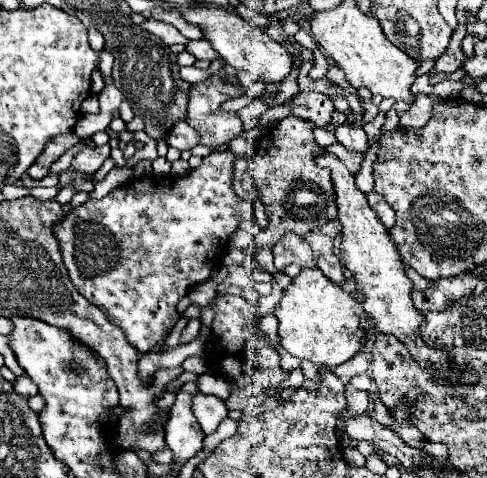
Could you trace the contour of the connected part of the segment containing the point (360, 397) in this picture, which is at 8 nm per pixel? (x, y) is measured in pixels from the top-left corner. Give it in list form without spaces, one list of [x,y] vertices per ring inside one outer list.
[[[350,384],[346,386],[346,418],[356,418],[360,414],[364,414],[368,408],[368,394],[362,390],[352,388]]]

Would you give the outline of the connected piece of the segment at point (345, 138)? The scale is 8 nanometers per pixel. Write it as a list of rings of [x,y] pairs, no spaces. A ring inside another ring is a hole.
[[[342,124],[342,126],[336,126],[334,134],[336,134],[336,140],[338,140],[342,146],[346,146],[348,150],[362,152],[362,154],[368,150],[368,134],[364,132],[362,126]]]

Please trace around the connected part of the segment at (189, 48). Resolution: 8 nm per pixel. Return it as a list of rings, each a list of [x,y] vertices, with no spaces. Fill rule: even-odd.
[[[190,40],[186,44],[186,52],[190,52],[194,58],[204,58],[204,60],[218,58],[218,54],[214,52],[214,48],[210,46],[208,40]]]

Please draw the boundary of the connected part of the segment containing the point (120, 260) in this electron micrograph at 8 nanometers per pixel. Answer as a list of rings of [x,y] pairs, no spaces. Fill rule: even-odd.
[[[220,150],[202,160],[202,164],[190,170],[186,176],[152,176],[142,180],[132,180],[122,188],[114,188],[100,200],[86,200],[54,222],[52,232],[62,252],[64,266],[70,274],[76,290],[120,326],[140,352],[150,352],[178,322],[176,304],[188,292],[190,286],[206,282],[214,270],[220,268],[220,260],[228,250],[228,238],[242,224],[244,212],[252,212],[252,204],[238,198],[232,190],[232,162],[234,154],[230,150]],[[200,190],[210,190],[210,206],[206,194]]]

